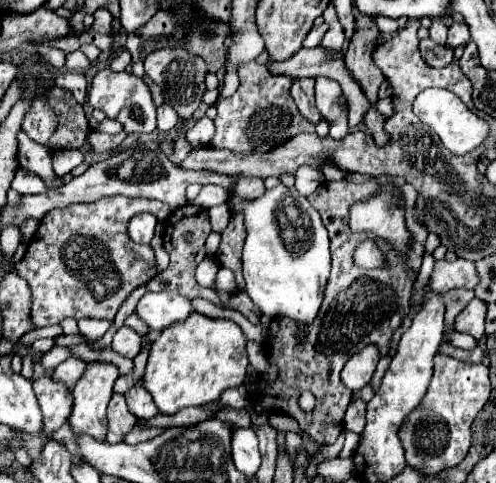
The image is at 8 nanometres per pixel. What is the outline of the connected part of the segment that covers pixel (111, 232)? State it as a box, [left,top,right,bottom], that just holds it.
[16,197,170,327]

